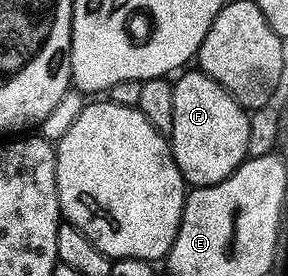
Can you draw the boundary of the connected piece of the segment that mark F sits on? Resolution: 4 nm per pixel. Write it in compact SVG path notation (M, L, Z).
M187 69L179 77L173 83L173 129L169 133L171 156L183 174L184 184L192 188L212 187L229 178L248 158L249 115L220 83L204 71Z

